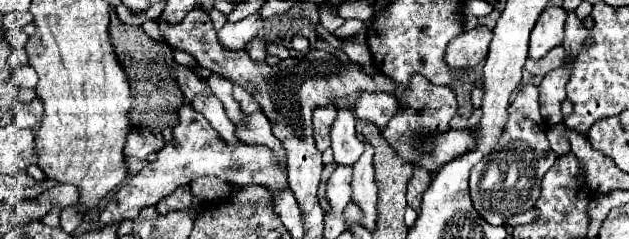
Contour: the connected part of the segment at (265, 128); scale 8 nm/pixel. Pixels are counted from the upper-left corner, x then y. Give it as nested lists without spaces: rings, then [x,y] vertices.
[[[251,113],[245,119],[245,125],[237,127],[237,137],[243,143],[253,143],[253,145],[265,145],[273,151],[273,159],[279,163],[285,163],[285,149],[281,147],[279,139],[271,133],[271,123],[263,113]]]

